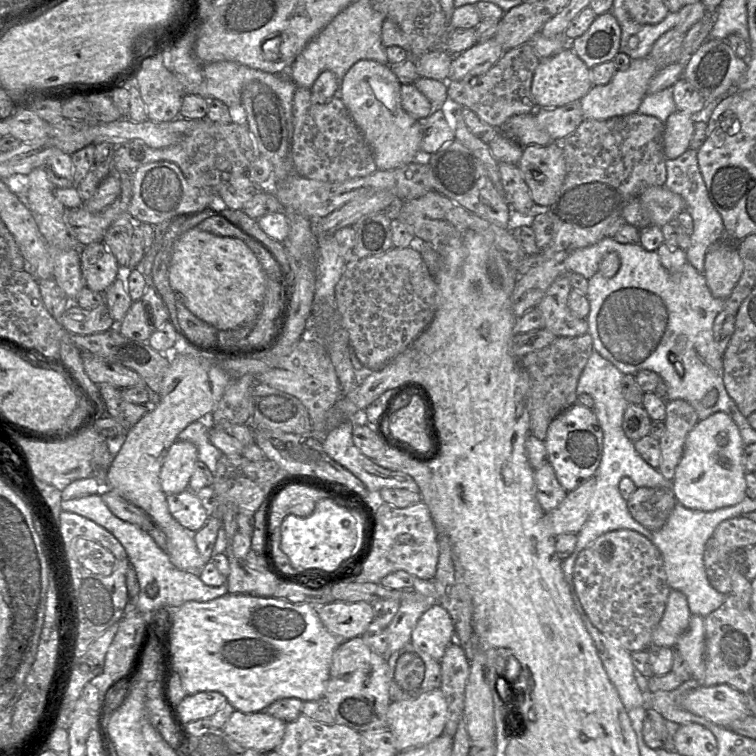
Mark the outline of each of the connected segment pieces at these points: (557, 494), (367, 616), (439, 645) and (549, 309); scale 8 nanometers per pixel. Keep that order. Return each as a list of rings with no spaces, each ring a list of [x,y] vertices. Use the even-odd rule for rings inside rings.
[[[544,463],[534,471],[536,499],[543,511],[557,508],[564,500],[567,492],[559,484],[552,466]]]
[[[333,601],[317,607],[323,626],[340,641],[361,636],[373,621],[373,605],[367,602]]]
[[[433,603],[413,629],[411,643],[440,661],[455,638],[455,627],[450,614],[439,603]]]
[[[563,273],[550,285],[536,306],[543,317],[544,328],[556,337],[577,337],[588,332],[587,320],[577,318],[568,306],[572,289],[567,274]]]

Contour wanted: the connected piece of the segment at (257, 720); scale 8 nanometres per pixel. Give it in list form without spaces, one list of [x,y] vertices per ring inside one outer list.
[[[234,710],[221,729],[241,746],[266,753],[277,749],[281,744],[285,728],[286,722],[264,711],[243,713],[239,710]]]

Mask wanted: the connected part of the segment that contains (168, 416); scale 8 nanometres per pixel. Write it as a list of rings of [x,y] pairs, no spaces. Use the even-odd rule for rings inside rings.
[[[178,338],[179,347],[170,353],[170,364],[166,370],[160,388],[160,402],[153,410],[149,410],[124,436],[124,442],[115,455],[106,476],[106,488],[111,489],[128,502],[141,508],[153,520],[167,537],[167,555],[170,562],[178,569],[186,572],[199,572],[207,562],[199,554],[194,535],[183,527],[171,515],[166,501],[166,494],[160,484],[160,470],[164,458],[171,445],[178,440],[178,435],[192,422],[204,420],[214,411],[225,390],[231,383],[226,371],[220,366],[221,357],[254,356],[268,351],[272,345],[266,342],[260,345],[244,346],[238,348],[212,348],[194,344]]]

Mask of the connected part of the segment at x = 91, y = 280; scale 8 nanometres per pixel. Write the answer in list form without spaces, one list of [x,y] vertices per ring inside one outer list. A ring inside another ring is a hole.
[[[103,241],[93,242],[80,248],[81,273],[85,286],[104,293],[124,270]]]

